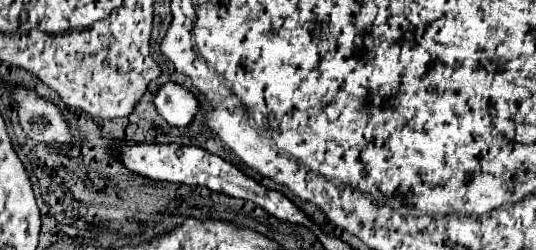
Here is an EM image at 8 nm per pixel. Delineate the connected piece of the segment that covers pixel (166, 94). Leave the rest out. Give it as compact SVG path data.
M167 83L155 95L155 107L169 125L183 129L193 123L199 111L199 101L191 91L183 89L181 85Z

